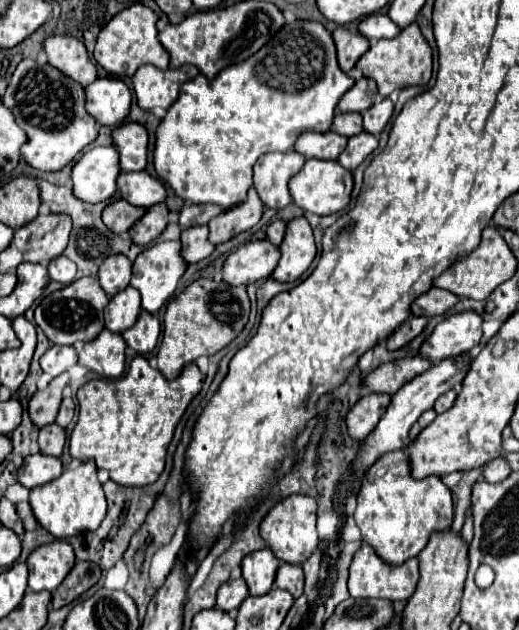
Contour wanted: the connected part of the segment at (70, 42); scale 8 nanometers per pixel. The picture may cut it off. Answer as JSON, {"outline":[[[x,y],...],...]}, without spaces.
{"outline":[[[49,35],[43,43],[43,51],[53,67],[67,73],[83,87],[97,79],[97,67],[91,63],[85,45],[71,35]]]}

